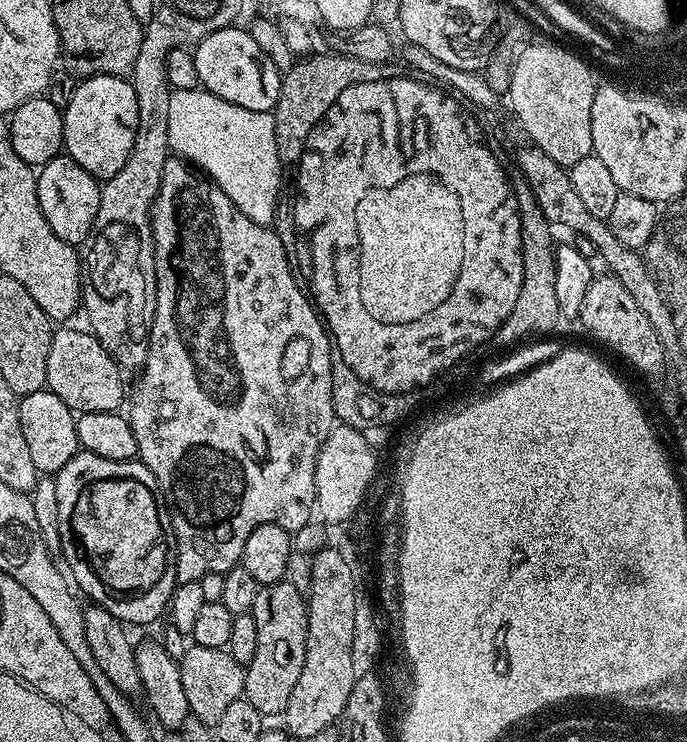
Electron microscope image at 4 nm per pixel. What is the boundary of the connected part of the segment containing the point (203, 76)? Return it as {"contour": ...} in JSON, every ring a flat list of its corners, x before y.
{"contour":[[236,27,218,30,195,45,192,57,198,70,200,87,226,102,234,102,234,106,242,106,242,110,272,112,280,97,282,74,276,69,274,62,266,58,262,46,254,42,251,31,244,29,243,32]]}

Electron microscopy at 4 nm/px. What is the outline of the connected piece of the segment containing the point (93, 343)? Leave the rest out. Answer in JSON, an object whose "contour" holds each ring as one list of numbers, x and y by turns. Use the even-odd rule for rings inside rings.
{"contour":[[60,326,57,327,52,334,51,338,51,346,50,346,50,353,49,357,46,362,46,376,47,376,47,382,45,384,45,387,47,388,47,391,52,392,56,397,61,398,62,402,66,403,66,406,71,409,73,412,79,414,79,413,104,413,104,412,115,412,119,411,121,409,121,402,124,398,126,398,126,392,124,396,124,382,122,378,124,378,123,371,121,370,118,363,116,363,116,360,113,359,112,355,102,346,100,342,98,342,96,336,94,336,89,331,86,331,85,329,78,330,76,328,68,328,72,326]]}

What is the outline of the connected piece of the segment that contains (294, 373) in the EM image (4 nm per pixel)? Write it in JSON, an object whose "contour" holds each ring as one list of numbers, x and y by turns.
{"contour":[[169,158,162,170,162,182,158,186,152,207,152,237,156,255,156,317,148,335,146,362,138,373,140,381,136,384,136,393,133,396,131,393,130,396,132,409,127,409,126,415,132,423,134,439,138,441,137,457,150,470,150,474,154,474,158,486,164,491,168,513,172,515,176,535,176,579,179,582,194,582,206,574,225,573,237,567,244,555,246,538,250,538,250,534,258,526,277,524,287,532,296,534,314,516,314,470,322,442,326,442,332,425,337,423,334,402,331,401,334,345,309,293,298,281,288,259,286,245,279,241,278,234,269,225,246,218,246,214,242,214,242,210,238,210,238,206,234,206,234,202,226,198,218,185,179,158]]}

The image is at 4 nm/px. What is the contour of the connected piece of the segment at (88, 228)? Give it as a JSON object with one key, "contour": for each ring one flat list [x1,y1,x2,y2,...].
{"contour":[[61,154,39,169,36,177,36,193,38,206,42,206,42,214,46,214,46,222,50,222,50,230,62,238,62,242,73,246,83,245,92,232,94,218,98,214,101,185,96,177,90,175,71,156]]}

